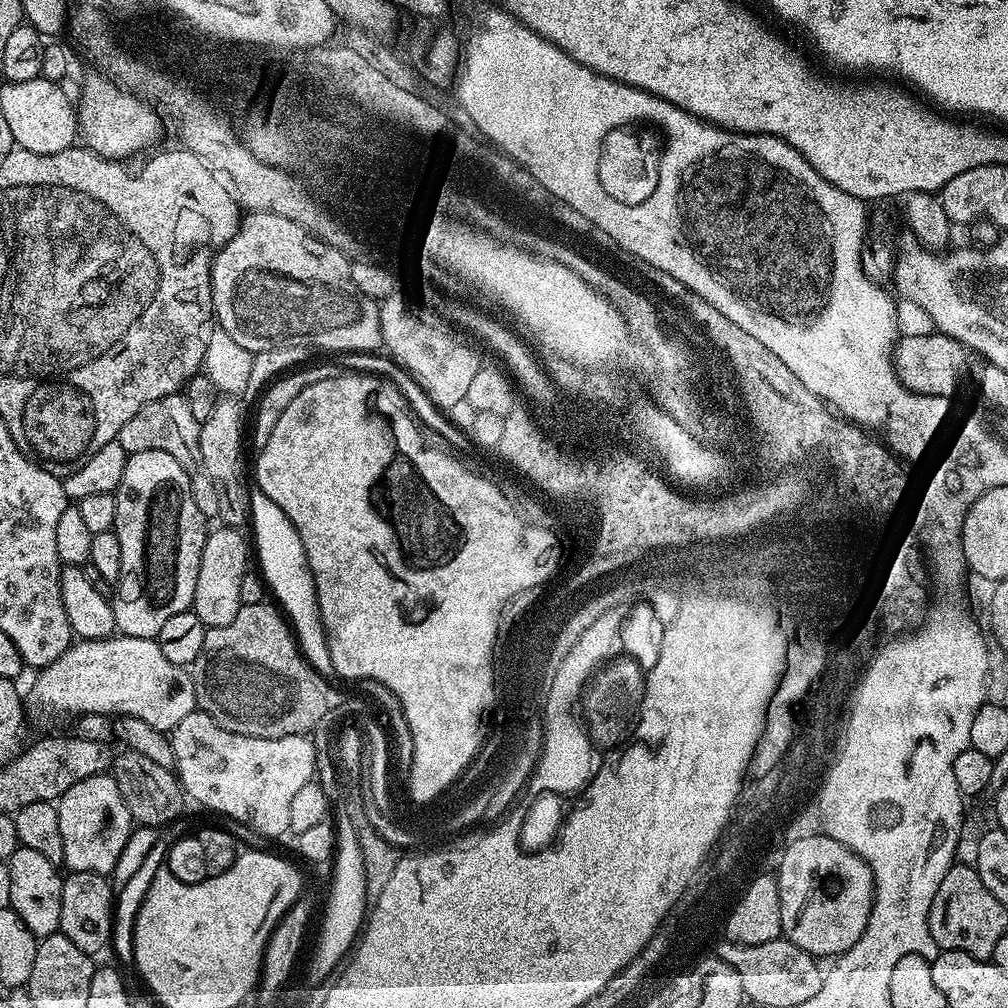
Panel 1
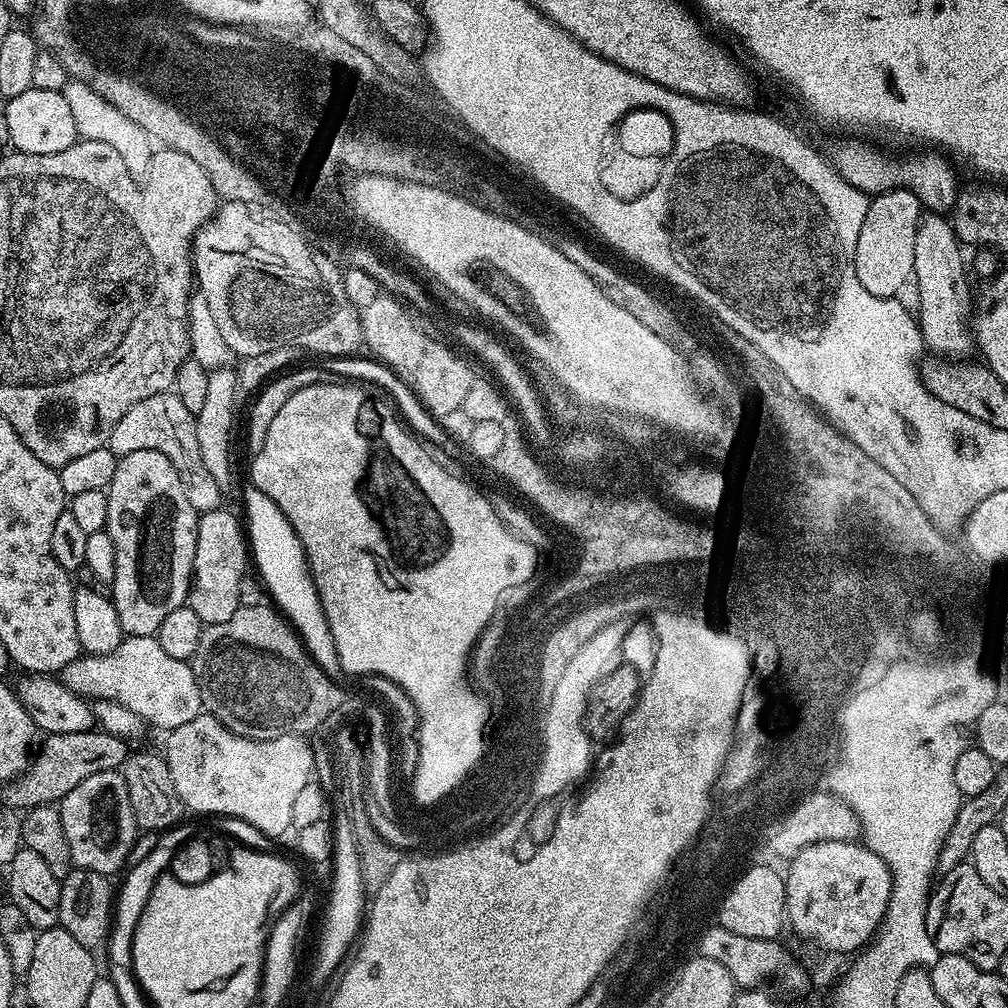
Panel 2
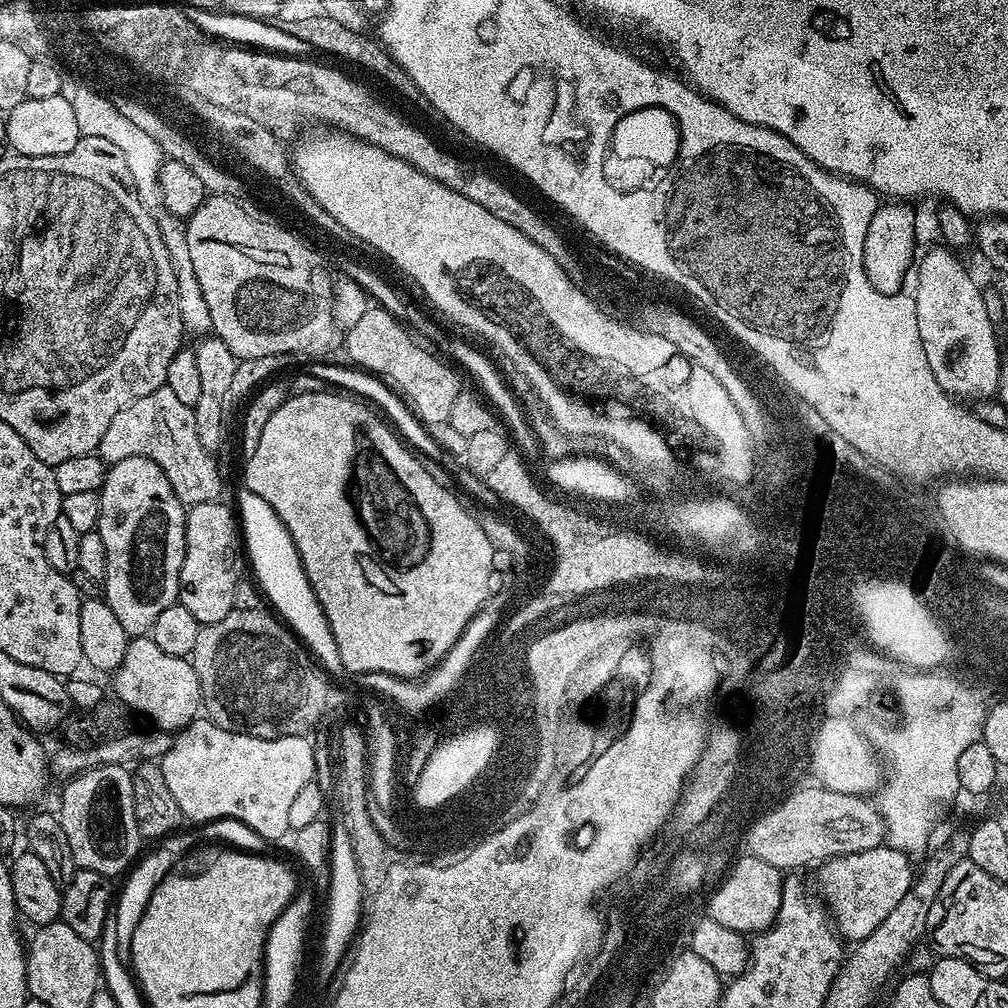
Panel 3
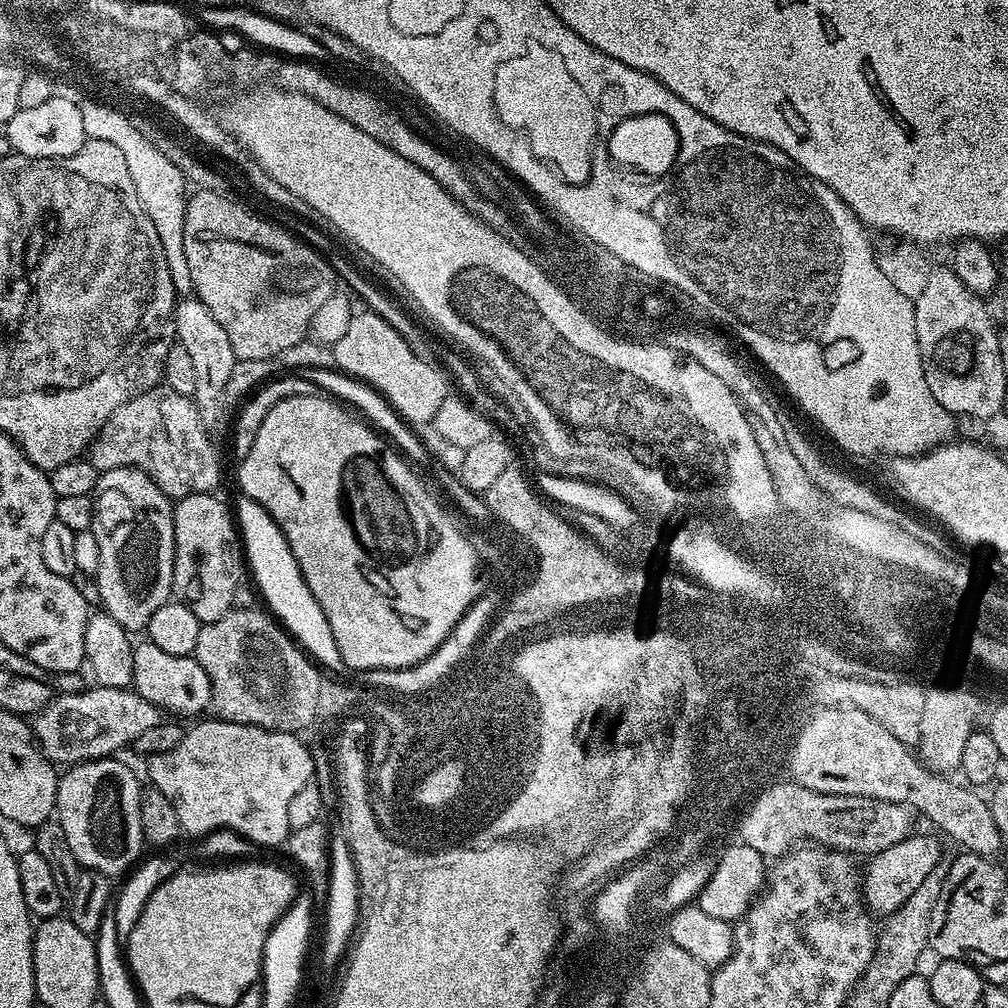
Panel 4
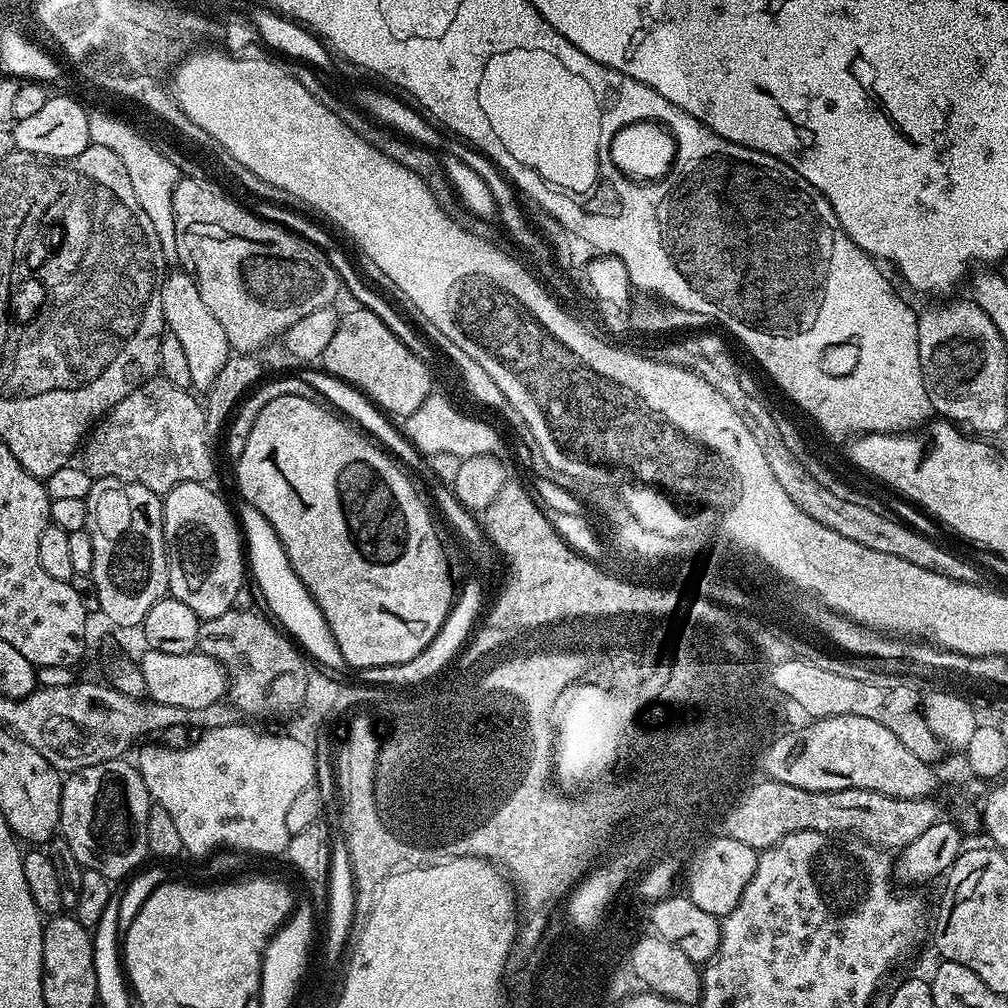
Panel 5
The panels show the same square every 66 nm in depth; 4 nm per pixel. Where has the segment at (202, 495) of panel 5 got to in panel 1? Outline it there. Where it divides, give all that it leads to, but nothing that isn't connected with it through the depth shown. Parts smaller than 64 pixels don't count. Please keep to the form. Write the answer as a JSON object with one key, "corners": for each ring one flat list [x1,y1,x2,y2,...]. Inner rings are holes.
{"corners":[[219,526,213,527,206,538,206,546,202,550,202,562,198,566,198,586,194,586,194,598,192,599,191,611,202,621,205,629,214,626,227,626,238,615,240,609,241,583,245,572,249,571,248,556,250,560,250,544,244,541,244,536,239,527]]}

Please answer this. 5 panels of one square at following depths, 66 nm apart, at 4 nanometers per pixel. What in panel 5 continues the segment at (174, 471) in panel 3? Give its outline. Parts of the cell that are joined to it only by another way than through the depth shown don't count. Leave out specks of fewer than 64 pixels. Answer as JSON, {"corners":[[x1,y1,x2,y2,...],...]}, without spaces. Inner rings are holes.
{"corners":[[153,378,122,398,93,427,82,445,82,466,97,480,118,478,146,486,158,493,169,492,182,482,211,481,212,448,206,430,203,403,189,389]]}

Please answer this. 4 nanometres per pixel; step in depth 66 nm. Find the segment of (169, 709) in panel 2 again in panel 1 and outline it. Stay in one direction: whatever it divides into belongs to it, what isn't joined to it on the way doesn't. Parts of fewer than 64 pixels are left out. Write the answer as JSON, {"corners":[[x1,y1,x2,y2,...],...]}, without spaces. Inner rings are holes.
{"corners":[[119,634,107,636,103,640,77,639,64,651,62,658,54,658,50,666,39,669,37,676,40,677,32,684,32,700,37,710,48,716,133,716,168,734,174,726,178,726,178,722,182,722,182,718,186,718,186,714,197,711,191,671,168,661,155,639,130,638]]}

